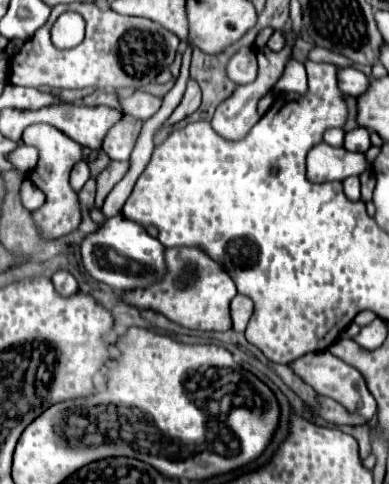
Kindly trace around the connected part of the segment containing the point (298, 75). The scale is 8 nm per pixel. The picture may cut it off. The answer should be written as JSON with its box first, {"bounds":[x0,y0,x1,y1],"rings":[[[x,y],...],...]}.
{"bounds":[276,56,306,94],"rings":[[[290,56],[286,64],[288,66],[286,66],[284,74],[276,82],[276,90],[304,94],[306,92],[306,70],[304,70],[304,64],[298,62],[294,56]]]}

